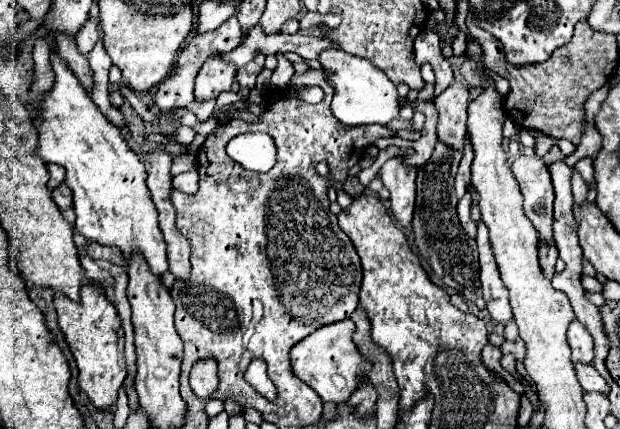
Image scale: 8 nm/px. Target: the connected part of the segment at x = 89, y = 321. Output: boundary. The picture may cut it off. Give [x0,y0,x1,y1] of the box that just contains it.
[54,284,126,408]

